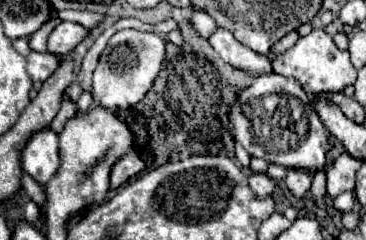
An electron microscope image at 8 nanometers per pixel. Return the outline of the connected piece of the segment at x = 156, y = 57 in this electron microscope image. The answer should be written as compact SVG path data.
M118 30L106 44L100 62L92 76L92 96L102 108L120 110L138 104L152 88L162 62L164 62L166 40L154 32L140 30Z

